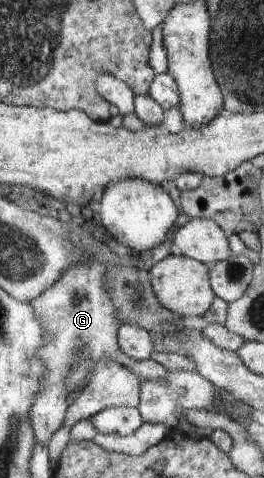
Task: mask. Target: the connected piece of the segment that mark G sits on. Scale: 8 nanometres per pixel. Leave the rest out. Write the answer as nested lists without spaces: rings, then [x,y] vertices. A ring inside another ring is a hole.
[[[88,259],[83,264],[76,264],[75,268],[68,268],[47,291],[29,303],[42,323],[46,339],[46,345],[39,348],[35,355],[40,362],[44,363],[46,372],[44,379],[40,379],[42,387],[30,411],[30,422],[34,429],[35,439],[42,446],[48,445],[53,433],[65,421],[68,403],[64,383],[75,360],[78,362],[89,360],[92,365],[95,365],[100,359],[109,358],[127,366],[139,381],[157,382],[163,380],[169,373],[151,357],[134,358],[121,351],[118,341],[119,325],[116,319],[116,310],[106,291],[107,268],[109,267],[100,264],[95,259]]]

